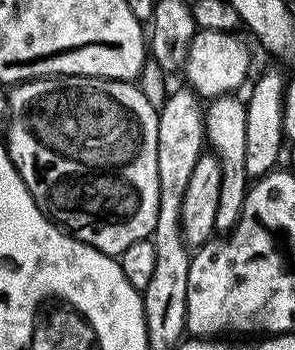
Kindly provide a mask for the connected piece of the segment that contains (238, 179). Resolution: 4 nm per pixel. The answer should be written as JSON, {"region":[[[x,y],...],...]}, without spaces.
{"region":[[[237,94],[218,96],[208,101],[205,113],[205,138],[208,147],[215,153],[221,164],[223,182],[219,184],[219,206],[215,210],[215,229],[218,233],[232,232],[241,217],[245,195],[249,193],[251,178],[243,166],[245,144],[247,142],[247,114],[245,100]]]}

